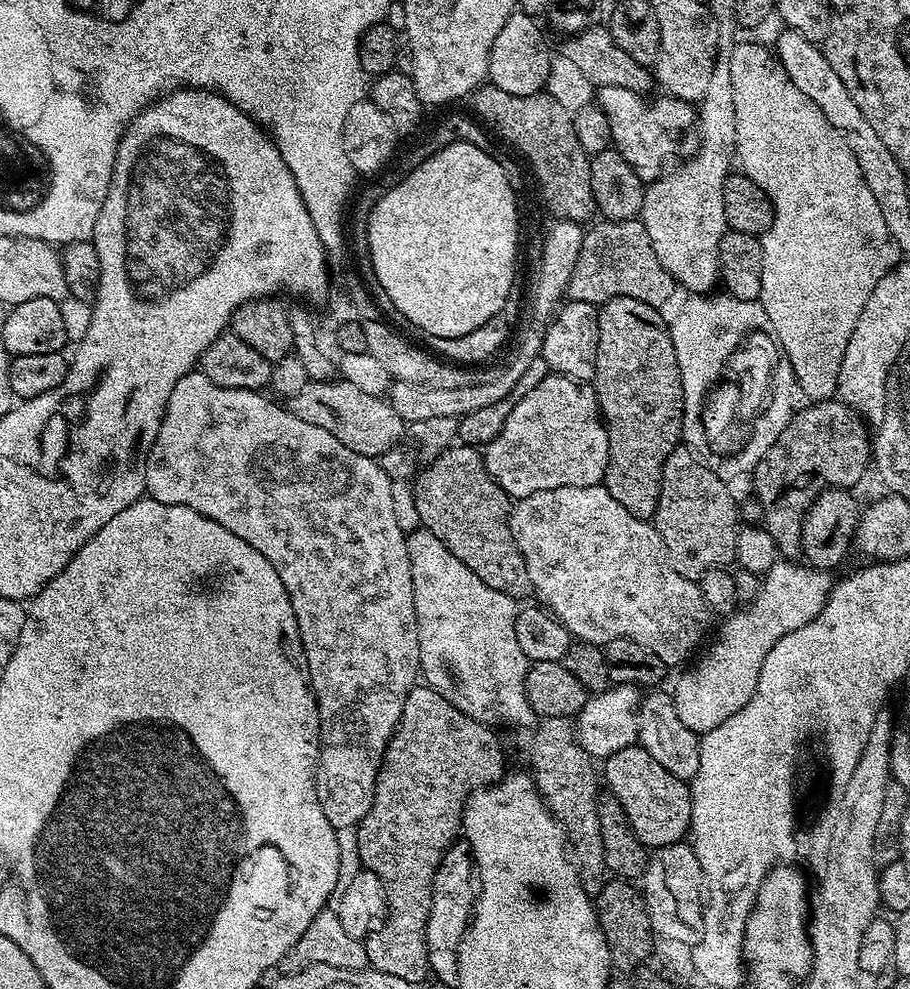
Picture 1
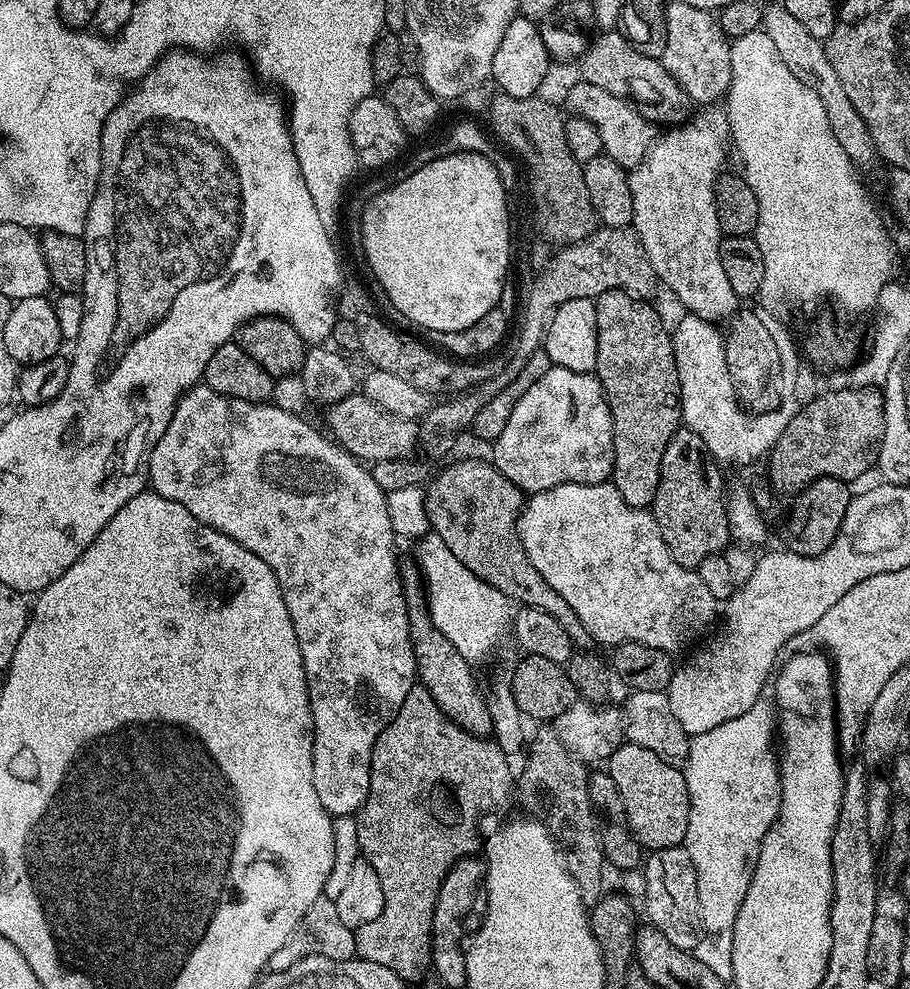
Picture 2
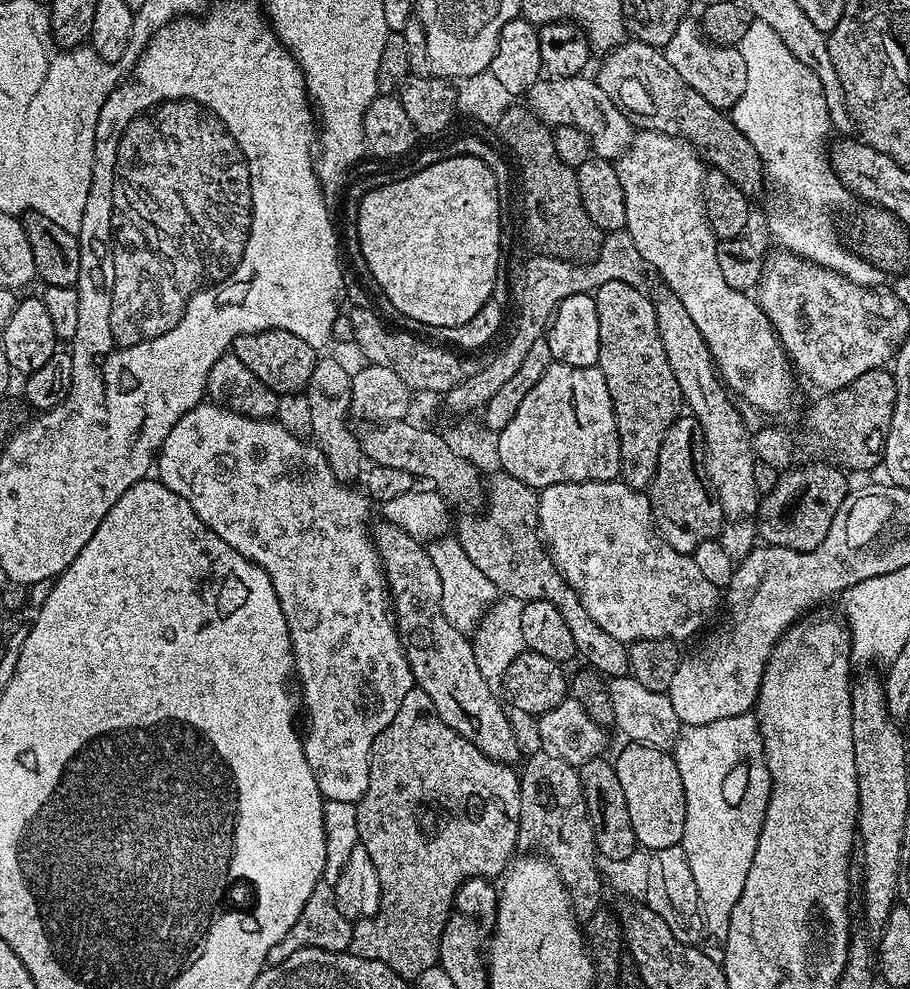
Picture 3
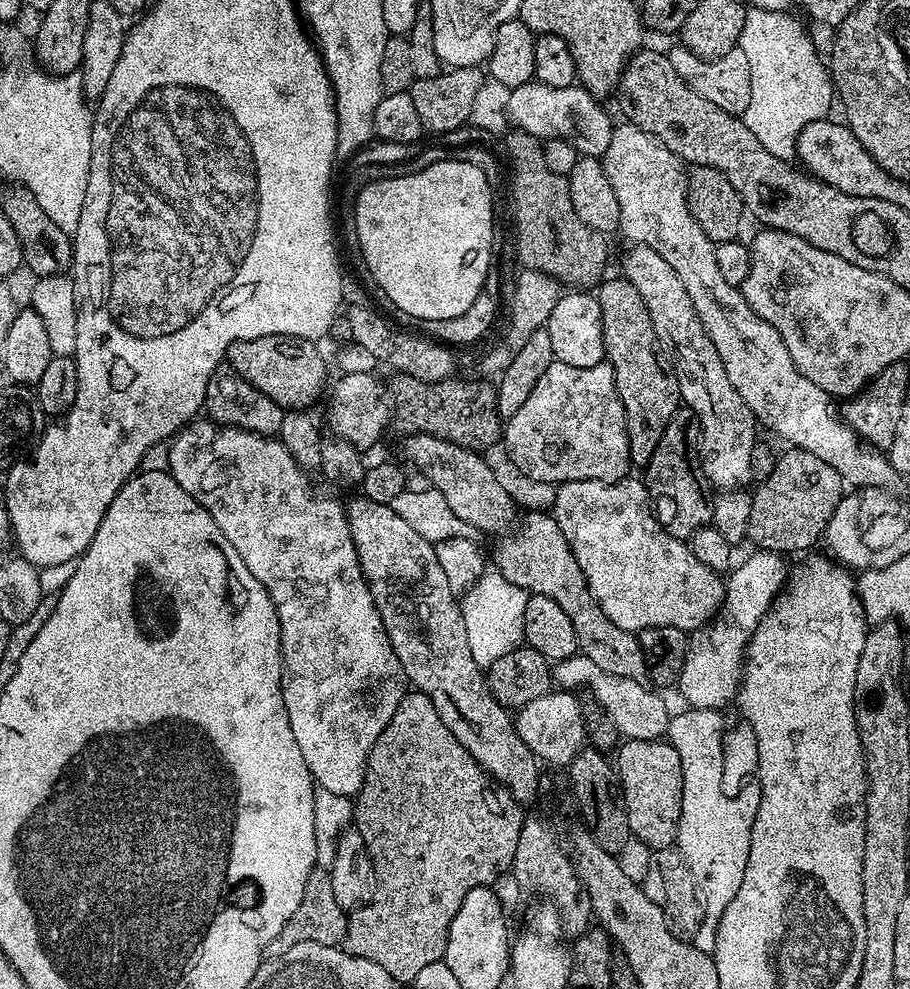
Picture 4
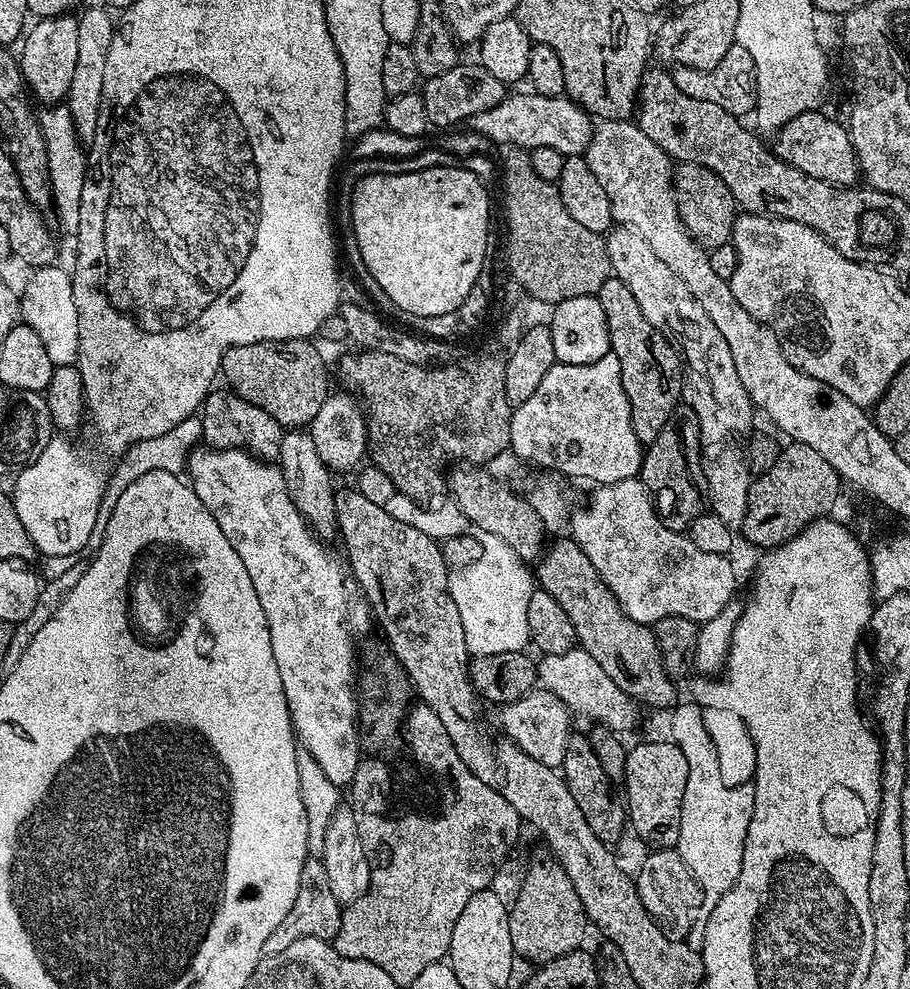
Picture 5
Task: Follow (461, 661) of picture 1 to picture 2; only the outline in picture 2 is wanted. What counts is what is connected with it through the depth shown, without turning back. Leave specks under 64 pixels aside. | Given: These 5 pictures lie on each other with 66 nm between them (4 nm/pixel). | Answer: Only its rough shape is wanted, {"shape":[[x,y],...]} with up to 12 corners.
{"shape":[[429,530],[415,546],[433,626],[469,664],[509,635],[513,601]]}

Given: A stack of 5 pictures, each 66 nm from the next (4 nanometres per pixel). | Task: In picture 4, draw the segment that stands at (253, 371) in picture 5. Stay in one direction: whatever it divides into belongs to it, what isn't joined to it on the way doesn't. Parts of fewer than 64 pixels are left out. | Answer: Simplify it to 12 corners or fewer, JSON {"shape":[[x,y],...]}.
{"shape":[[236,340],[226,363],[285,410],[325,395],[321,345]]}

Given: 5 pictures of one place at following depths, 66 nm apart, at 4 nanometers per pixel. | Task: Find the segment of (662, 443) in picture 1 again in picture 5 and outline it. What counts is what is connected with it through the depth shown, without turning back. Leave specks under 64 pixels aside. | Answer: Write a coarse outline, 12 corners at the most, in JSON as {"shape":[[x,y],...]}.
{"shape":[[617,276],[599,293],[634,434],[681,403],[678,353]]}

